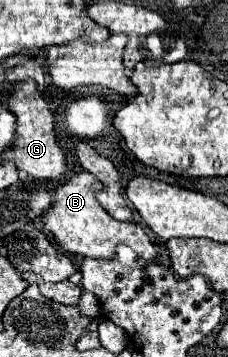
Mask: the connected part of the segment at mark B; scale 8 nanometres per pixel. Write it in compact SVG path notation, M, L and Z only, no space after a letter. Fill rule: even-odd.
M87 171L71 177L55 191L55 199L51 209L43 215L43 223L47 233L67 251L81 257L93 257L93 259L113 259L115 247L125 243L131 247L139 257L145 261L155 261L157 249L147 237L145 229L137 223L121 223L113 219L101 203L97 203L97 191L101 191L101 181L95 175L89 175Z

